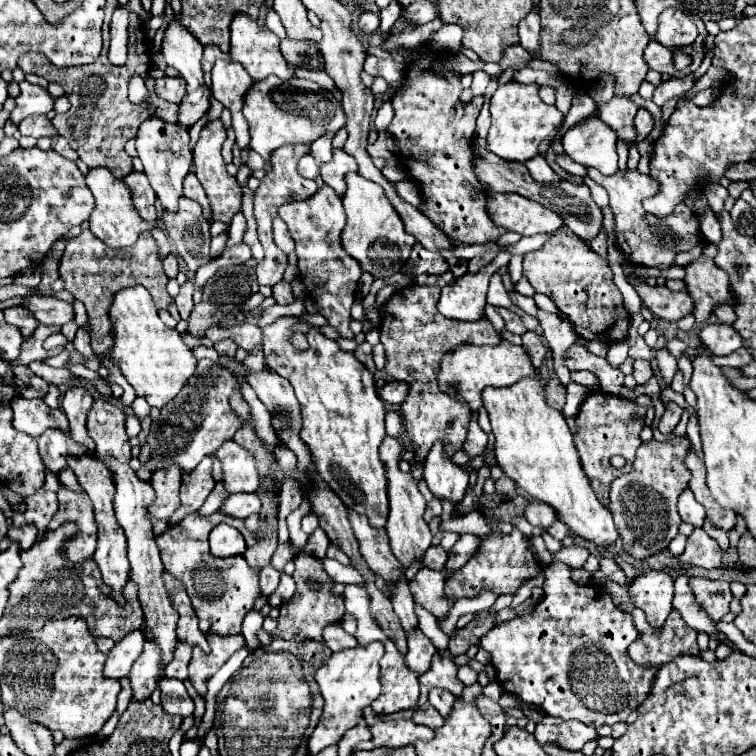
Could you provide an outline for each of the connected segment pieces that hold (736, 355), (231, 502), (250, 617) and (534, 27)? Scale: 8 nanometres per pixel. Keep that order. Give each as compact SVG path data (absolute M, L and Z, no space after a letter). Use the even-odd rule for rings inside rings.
M739 348L737 352L727 354L727 356L711 356L711 360L713 360L717 366L731 366L731 368L741 368L741 366L753 362L751 354L749 354L745 348Z
M245 492L245 494L231 494L219 512L227 512L233 518L247 518L249 514L257 514L261 508L261 500L257 498L255 492Z
M249 610L249 614L245 614L245 620L243 620L243 636L247 640L247 644L251 646L251 650L259 648L259 640L257 640L257 630L261 630L261 624L263 624L265 616L261 610Z
M529 12L529 16L525 16L525 20L521 20L519 24L519 42L525 50L529 52L537 52L539 50L539 14L537 12Z

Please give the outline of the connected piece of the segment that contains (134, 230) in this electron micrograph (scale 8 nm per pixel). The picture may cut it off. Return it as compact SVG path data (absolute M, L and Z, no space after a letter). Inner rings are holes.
M93 168L87 174L87 186L95 196L95 210L89 216L91 222L91 232L105 242L109 248L121 250L121 248L129 248L137 242L139 234L145 230L151 230L151 226L141 220L141 216L137 214L137 210L131 204L131 194L127 190L127 186L123 184L123 180L115 178L107 168Z

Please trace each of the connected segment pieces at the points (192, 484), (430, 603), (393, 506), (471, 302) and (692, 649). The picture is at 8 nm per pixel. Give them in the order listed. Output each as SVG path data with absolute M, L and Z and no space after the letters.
M205 458L189 476L183 478L181 506L169 518L169 524L175 524L177 520L185 518L189 512L197 512L203 506L209 492L213 490L213 486L215 486L215 480L211 476L211 458Z
M425 566L417 572L415 580L409 582L415 602L429 610L437 620L443 620L453 606L453 600L449 600L443 592L443 582L445 582L443 572L429 570Z
M387 436L381 444L381 460L385 462L387 468L387 478L389 478L389 518L387 518L387 534L391 540L391 550L397 556L397 560L409 568L415 560L421 560L423 554L427 552L427 548L431 546L431 532L427 522L423 520L423 512L425 512L425 498L421 496L421 492L417 490L417 480L413 478L413 474L405 474L399 470L399 456L401 456L403 448L401 444Z
M499 252L493 262L481 268L477 274L465 274L457 278L453 286L445 286L441 290L441 300L437 304L439 312L447 318L455 320L483 320L485 304L487 304L487 284L491 274L507 265L512 257L510 252Z
M633 608L631 616L637 630L641 632L641 638L629 646L629 656L637 664L663 666L679 654L693 654L693 656L699 654L697 632L681 620L681 614L677 610L669 614L661 630L651 628L645 620L645 612L639 608Z

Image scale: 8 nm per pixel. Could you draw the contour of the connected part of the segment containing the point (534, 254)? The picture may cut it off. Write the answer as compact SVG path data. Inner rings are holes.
M566 226L557 230L543 247L525 254L523 274L535 292L549 296L559 312L571 320L579 338L601 344L627 340L631 314L623 306L623 296L613 282L607 260L593 256L593 250Z

